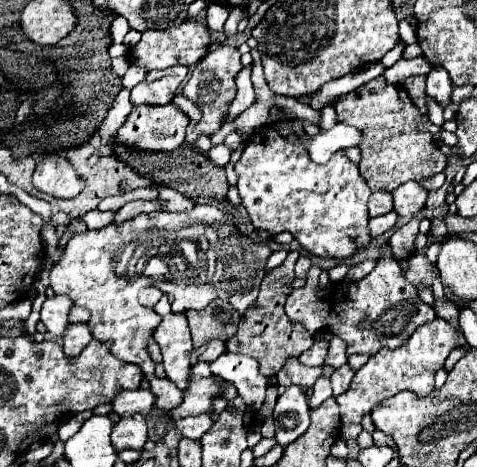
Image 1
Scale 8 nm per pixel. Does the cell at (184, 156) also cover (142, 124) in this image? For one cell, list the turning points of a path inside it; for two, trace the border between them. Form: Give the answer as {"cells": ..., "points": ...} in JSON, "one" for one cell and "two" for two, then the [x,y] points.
{"cells":"two","points":[[113,139],[114,142],[117,142],[120,146],[125,146],[128,150],[135,150],[139,153],[173,152],[176,151],[185,142]]}

